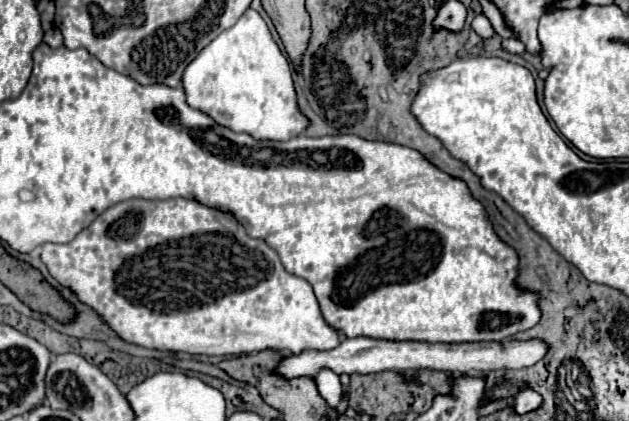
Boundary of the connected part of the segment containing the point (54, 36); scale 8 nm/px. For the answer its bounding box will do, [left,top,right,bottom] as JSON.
[43,28,63,48]

